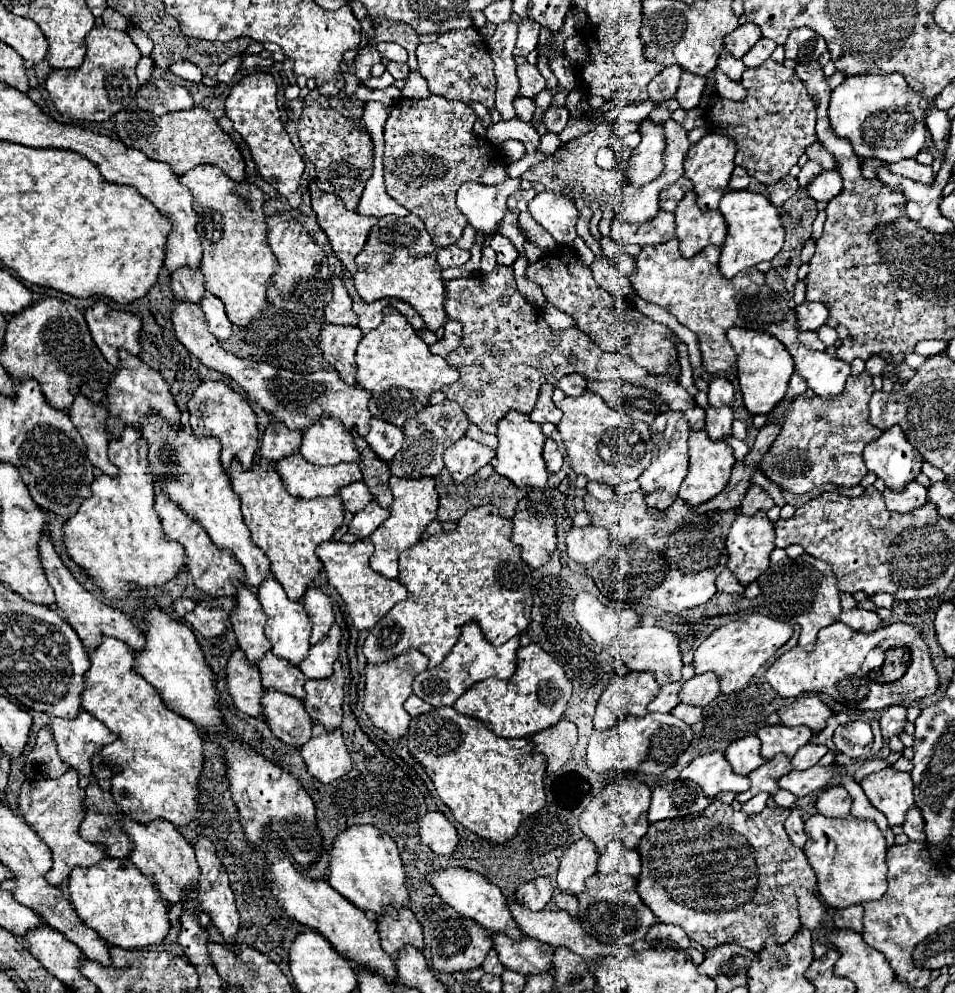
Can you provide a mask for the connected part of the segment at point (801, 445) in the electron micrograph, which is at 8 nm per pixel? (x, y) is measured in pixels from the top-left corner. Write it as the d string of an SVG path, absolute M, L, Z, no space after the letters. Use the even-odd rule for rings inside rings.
M863 372L859 378L849 376L843 394L829 402L819 398L813 390L807 390L805 396L797 396L793 408L785 414L783 430L777 436L777 442L761 460L761 472L781 490L789 490L793 494L809 492L825 482L833 482L843 488L857 486L867 474L863 448L883 434L879 428L869 424L871 394L871 376Z

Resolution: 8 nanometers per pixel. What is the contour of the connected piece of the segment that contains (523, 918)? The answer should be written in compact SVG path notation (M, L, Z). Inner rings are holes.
M511 900L509 902L509 908L513 912L513 918L517 920L519 928L531 936L531 938L537 938L553 948L559 948L559 946L567 946L569 950L573 950L575 954L583 956L585 960L599 960L599 958L605 958L605 956L619 956L619 954L633 954L631 946L625 946L625 944L615 944L615 946L607 946L607 944L597 944L597 940L593 936L589 936L587 932L583 932L579 920L567 912L561 912L561 910L555 910L555 912L549 912L549 910L543 910L543 912L531 912L529 908L523 908L517 900ZM599 946L599 950L597 950Z

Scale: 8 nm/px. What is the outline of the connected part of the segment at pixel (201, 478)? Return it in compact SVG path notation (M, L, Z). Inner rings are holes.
M151 416L141 422L141 436L149 444L149 470L153 472L155 490L165 490L187 514L203 524L209 538L219 548L233 550L235 560L245 570L245 586L259 588L269 578L269 558L251 542L249 530L241 518L237 494L233 494L227 472L219 462L219 444L215 438L197 438L191 428L169 430L161 416Z

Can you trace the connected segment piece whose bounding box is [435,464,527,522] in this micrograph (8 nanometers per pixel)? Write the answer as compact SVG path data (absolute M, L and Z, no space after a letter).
M491 464L483 466L477 474L469 476L465 482L461 484L453 484L451 480L451 474L443 468L439 476L435 476L435 490L439 492L439 512L437 512L437 520L449 520L449 522L459 522L461 516L475 508L475 506L481 506L481 504L493 504L499 514L507 520L513 518L515 514L515 508L517 508L517 502L527 494L527 488L517 488L513 486L513 482L509 482L507 478L501 478Z

